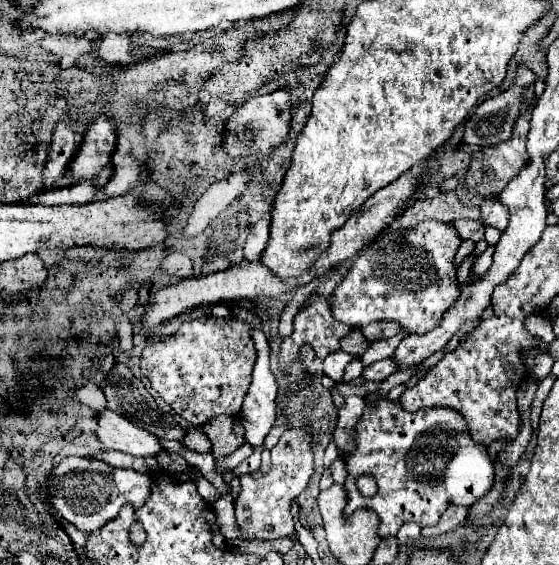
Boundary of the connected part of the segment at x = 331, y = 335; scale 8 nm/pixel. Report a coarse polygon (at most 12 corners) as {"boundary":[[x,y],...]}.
{"boundary":[[314,293],[280,343],[280,371],[288,375],[300,349],[320,361],[340,349],[352,327],[336,321],[330,299]]}

